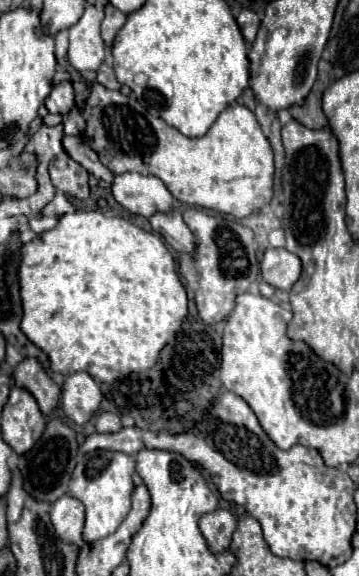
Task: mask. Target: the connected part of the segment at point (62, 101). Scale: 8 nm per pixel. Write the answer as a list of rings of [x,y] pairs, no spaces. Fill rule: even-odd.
[[[61,81],[53,87],[53,91],[49,93],[49,97],[45,99],[45,107],[49,109],[49,113],[59,113],[59,115],[67,115],[73,109],[73,85],[71,81]]]

